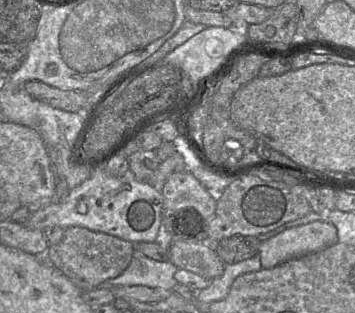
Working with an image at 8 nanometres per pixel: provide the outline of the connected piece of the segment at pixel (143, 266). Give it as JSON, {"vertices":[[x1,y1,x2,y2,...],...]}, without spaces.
{"vertices":[[134,250,126,270,119,276,100,283,95,289,110,289,115,285,171,290,177,284,174,279,177,270,178,268,169,261,155,261]]}

